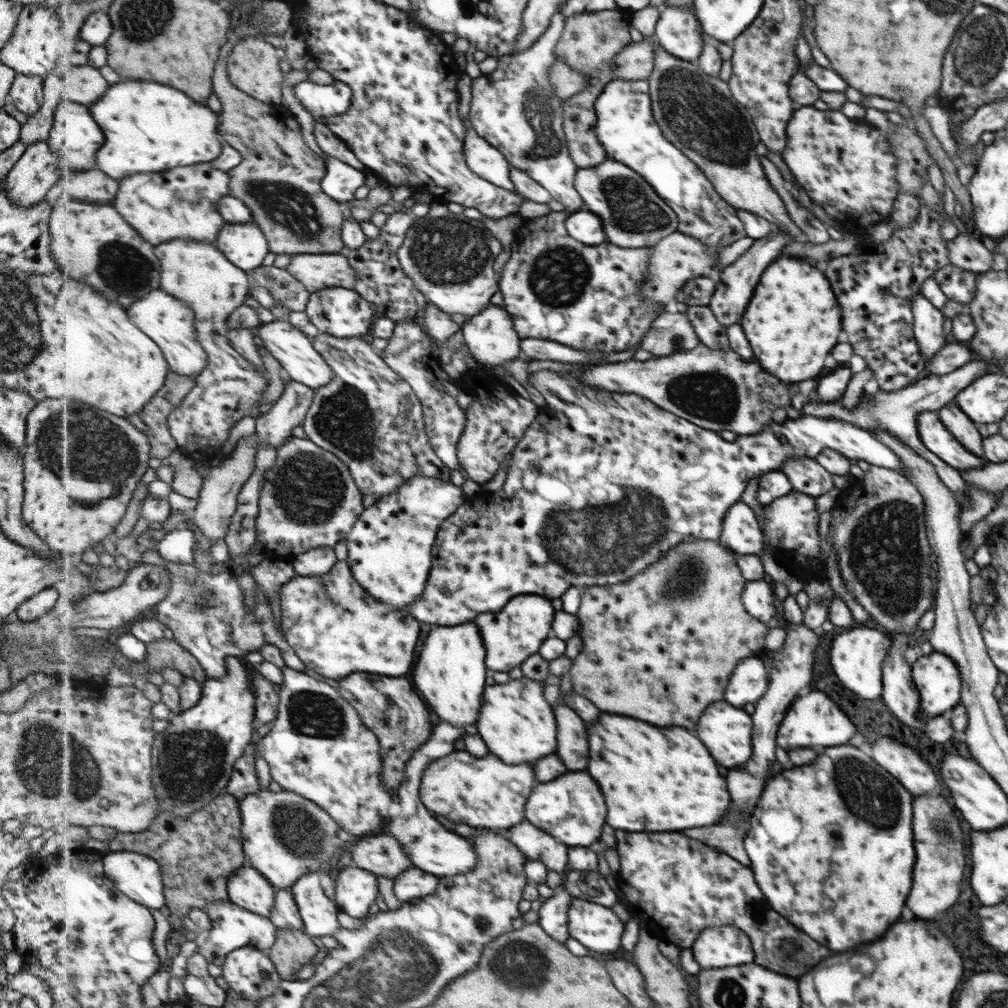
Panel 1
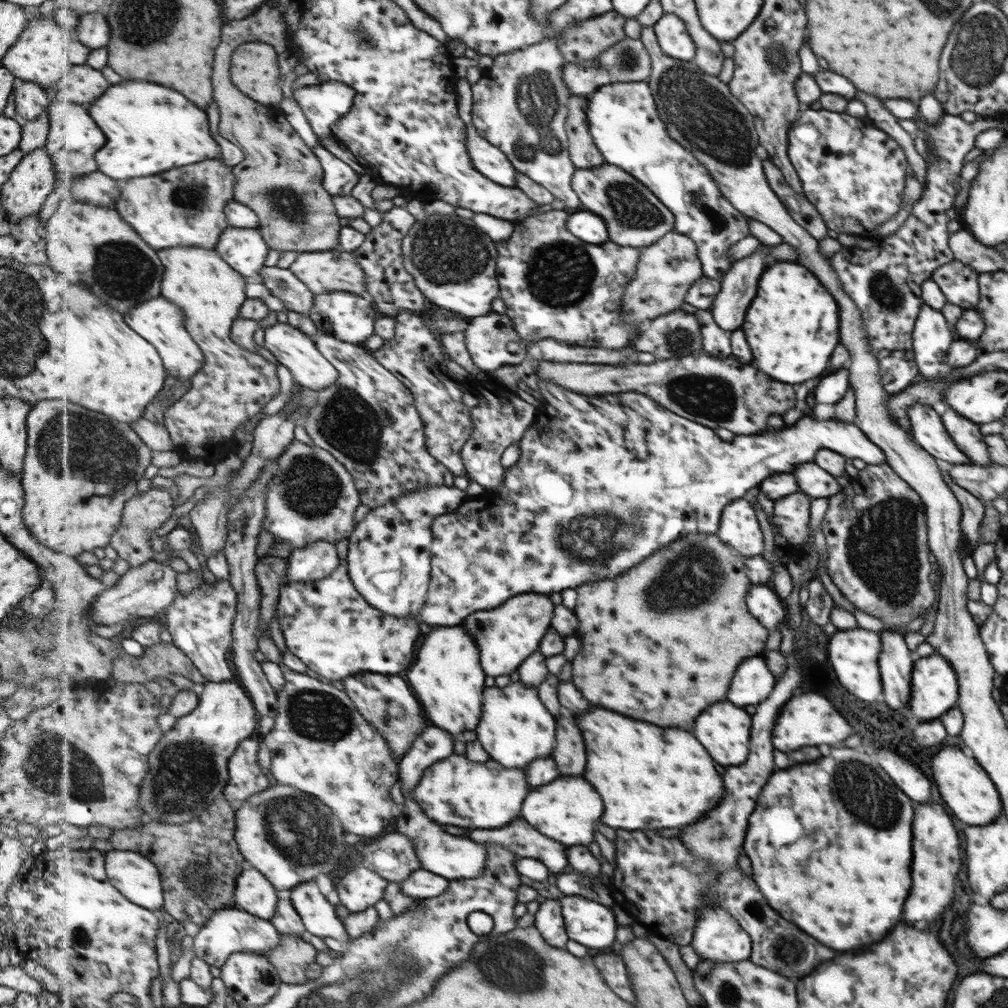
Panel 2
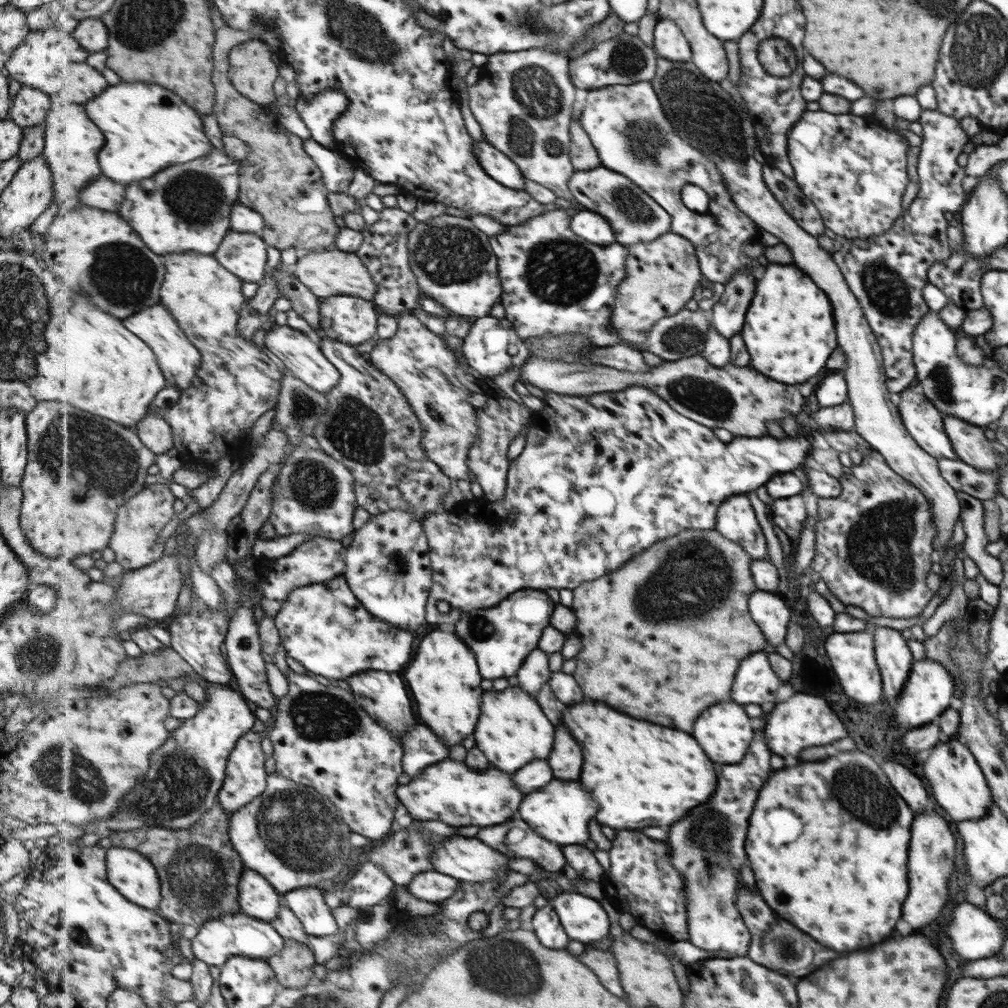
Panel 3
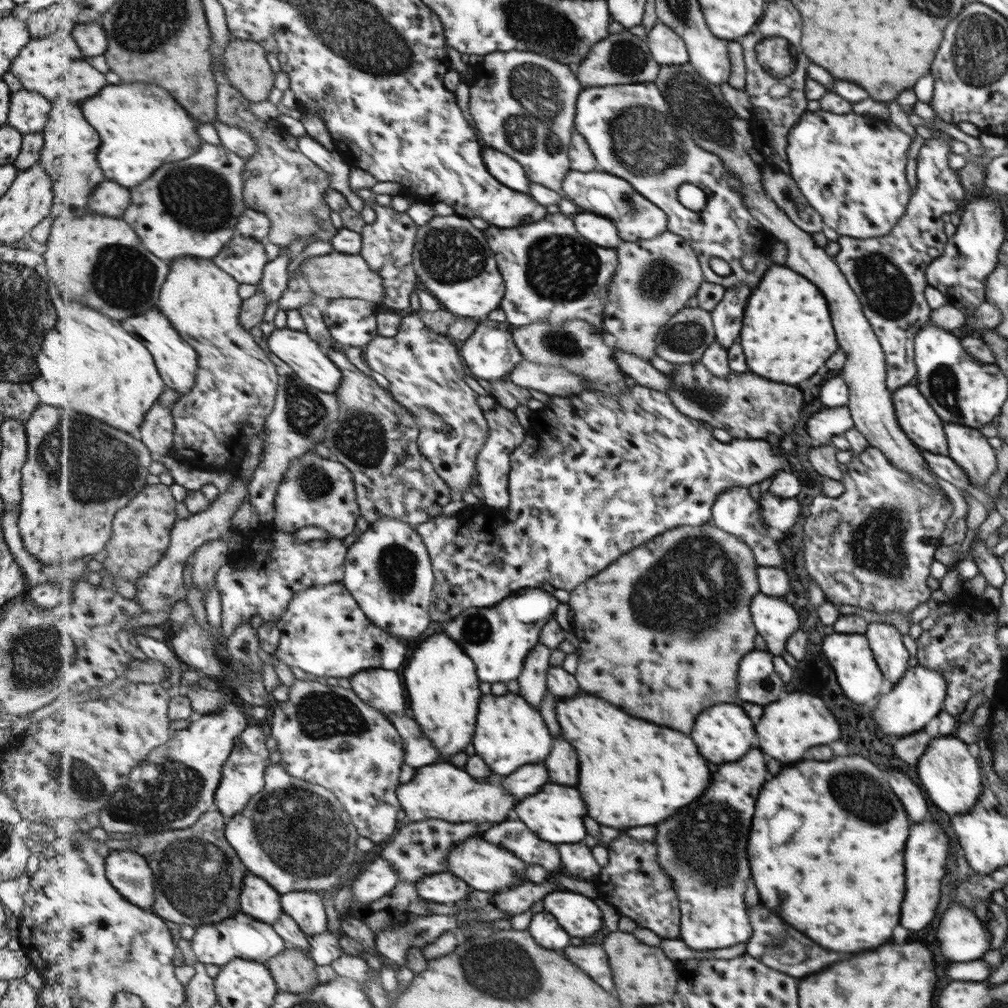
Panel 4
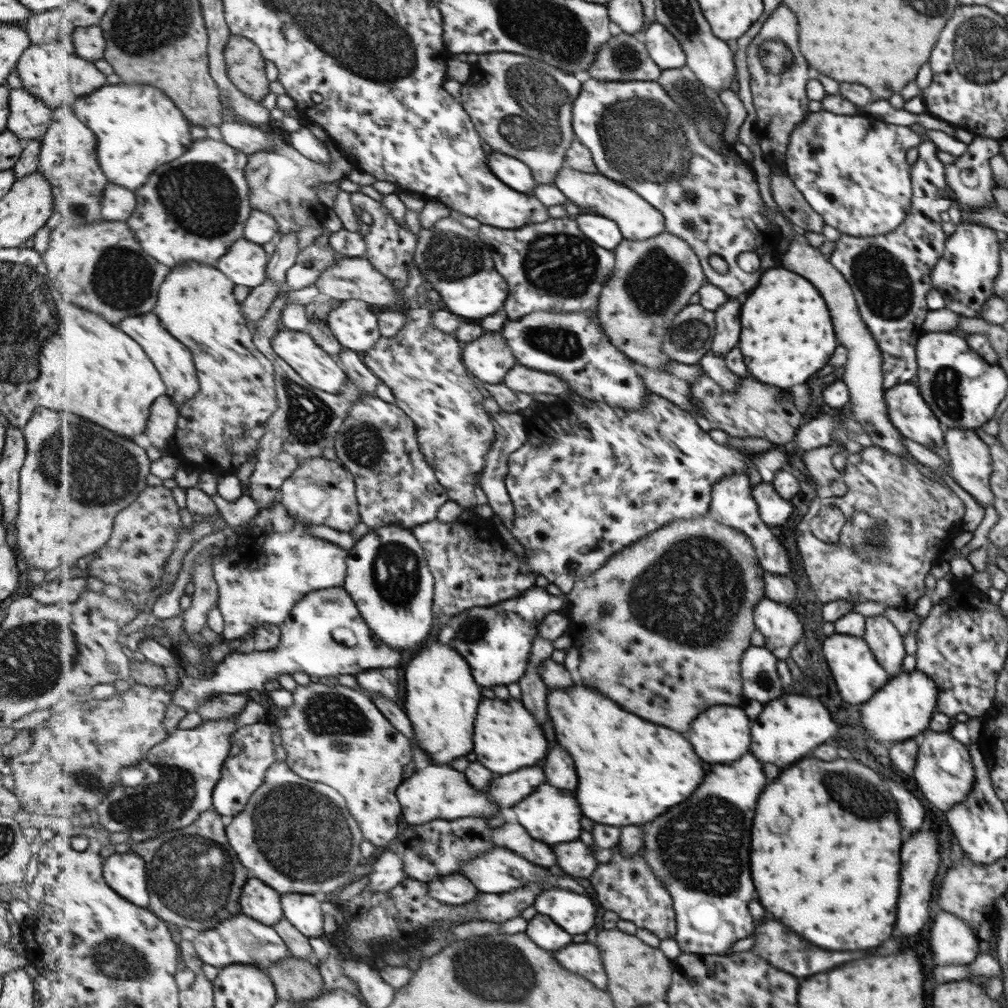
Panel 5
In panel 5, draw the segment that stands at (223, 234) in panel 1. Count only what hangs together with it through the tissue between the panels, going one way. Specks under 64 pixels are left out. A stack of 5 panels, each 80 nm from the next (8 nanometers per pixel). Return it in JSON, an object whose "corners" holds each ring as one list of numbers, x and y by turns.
{"corners":[[243,237,221,258,216,268,236,285,253,290,267,280,270,257,263,245]]}

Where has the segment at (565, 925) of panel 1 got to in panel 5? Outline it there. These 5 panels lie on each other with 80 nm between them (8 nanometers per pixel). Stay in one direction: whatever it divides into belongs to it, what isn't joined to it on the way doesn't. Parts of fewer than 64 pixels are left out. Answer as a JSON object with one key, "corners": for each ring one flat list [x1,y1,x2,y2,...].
{"corners":[[539,912,529,920,526,933,533,939,533,942,545,950,559,950,573,943,573,934,565,932,549,916,539,914]]}

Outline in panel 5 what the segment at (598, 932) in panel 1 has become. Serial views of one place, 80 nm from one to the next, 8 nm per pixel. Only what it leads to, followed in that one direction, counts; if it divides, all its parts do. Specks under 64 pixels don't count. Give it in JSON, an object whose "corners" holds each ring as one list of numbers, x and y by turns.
{"corners":[[547,890,537,897,534,907,551,916,569,934,587,934,597,922,597,906,591,896,571,890]]}

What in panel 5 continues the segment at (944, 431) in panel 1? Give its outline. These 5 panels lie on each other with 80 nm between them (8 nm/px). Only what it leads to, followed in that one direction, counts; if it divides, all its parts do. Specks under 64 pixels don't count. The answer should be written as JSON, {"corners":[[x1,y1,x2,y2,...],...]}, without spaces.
{"corners":[[914,381,886,388,884,401,892,425,903,438,931,450,944,446,944,431,940,421,924,401]]}

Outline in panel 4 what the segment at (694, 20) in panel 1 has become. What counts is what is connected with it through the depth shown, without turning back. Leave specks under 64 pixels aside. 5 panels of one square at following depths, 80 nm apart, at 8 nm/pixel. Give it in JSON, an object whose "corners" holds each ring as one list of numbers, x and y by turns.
{"corners":[[658,22,648,32,647,44,660,65,684,65,690,62,688,46,673,27]]}

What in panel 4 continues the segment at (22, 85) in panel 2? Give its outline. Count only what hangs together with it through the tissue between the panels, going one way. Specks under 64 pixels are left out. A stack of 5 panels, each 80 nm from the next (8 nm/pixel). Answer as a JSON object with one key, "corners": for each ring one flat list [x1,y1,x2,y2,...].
{"corners":[[20,89,10,93,6,124,12,126,21,136,41,132,45,126,50,103,38,92]]}

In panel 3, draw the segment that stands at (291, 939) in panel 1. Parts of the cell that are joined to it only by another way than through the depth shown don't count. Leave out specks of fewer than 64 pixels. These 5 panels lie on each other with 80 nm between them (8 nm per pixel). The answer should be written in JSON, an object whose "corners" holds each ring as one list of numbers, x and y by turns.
{"corners":[[287,940,284,949,267,961,287,988,303,988,313,982,313,964,318,963,315,951,308,944,293,940]]}

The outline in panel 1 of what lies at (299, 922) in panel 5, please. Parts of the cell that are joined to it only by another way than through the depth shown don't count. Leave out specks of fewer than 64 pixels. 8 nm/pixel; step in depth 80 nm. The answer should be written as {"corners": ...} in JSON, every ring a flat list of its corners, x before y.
{"corners":[[321,871,304,874,291,887,299,912,305,923,305,932,311,936,334,936,339,932,340,909,321,886]]}

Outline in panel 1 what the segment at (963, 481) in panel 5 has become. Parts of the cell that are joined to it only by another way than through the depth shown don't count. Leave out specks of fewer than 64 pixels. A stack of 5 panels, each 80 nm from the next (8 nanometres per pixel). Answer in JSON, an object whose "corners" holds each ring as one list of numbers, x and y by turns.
{"corners":[[951,400,947,405,942,406,936,410,940,421,944,423,947,429,965,447,971,454,983,458,983,451,981,450,981,437,977,433,977,429,973,425,973,421,959,410,955,401]]}

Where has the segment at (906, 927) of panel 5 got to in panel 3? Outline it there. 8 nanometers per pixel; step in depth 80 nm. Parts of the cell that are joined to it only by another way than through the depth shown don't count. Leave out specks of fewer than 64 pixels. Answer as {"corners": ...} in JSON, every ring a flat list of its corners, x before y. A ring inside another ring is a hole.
{"corners":[[937,812,917,814,917,822,911,822,911,840,907,852,907,884,909,894,901,906,901,918,911,926,919,928,929,924,945,904,947,898,947,878,949,870,953,872,955,840,947,822],[915,854,915,856,913,856]]}

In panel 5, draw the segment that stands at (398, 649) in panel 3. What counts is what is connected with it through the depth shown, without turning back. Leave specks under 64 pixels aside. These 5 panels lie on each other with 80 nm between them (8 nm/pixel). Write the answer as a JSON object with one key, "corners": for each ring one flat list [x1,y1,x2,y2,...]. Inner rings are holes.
{"corners":[[343,586,332,589,316,590,297,602,288,620,279,625,282,630,280,645,272,651,253,651,249,653,235,650,223,661,214,666,209,679,192,678,180,675,177,689,171,690,172,702,182,706,188,712,195,712,199,704,215,694,243,694,253,691,265,692,265,682,276,679,281,674,295,674,303,672,307,676,339,676,339,674,358,675,369,669,399,666,401,651,390,647,385,641,377,637,373,629,362,617,357,603],[337,628,349,628,356,636,357,644,345,646,335,640,333,632]]}

